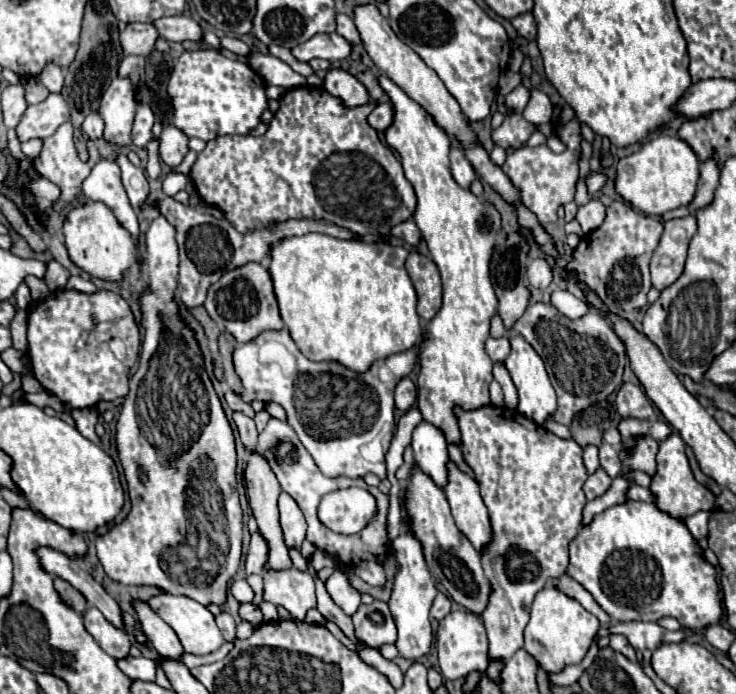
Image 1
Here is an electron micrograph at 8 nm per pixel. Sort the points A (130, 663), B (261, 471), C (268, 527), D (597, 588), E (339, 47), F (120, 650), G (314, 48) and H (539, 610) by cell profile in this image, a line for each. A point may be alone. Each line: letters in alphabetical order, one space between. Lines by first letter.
A
B C
D
E G
F
H

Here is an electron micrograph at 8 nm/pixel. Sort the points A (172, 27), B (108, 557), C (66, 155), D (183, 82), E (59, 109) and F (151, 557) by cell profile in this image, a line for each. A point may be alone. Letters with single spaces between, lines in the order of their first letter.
A
B F
C
D
E

